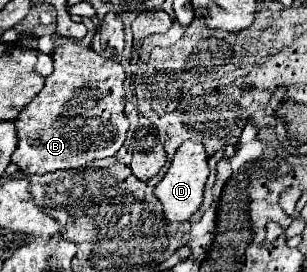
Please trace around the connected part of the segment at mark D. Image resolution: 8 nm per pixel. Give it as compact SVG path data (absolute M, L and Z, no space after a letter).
M189 140L183 142L177 148L177 152L175 152L175 156L167 168L167 174L155 186L155 196L163 204L165 218L169 218L173 222L187 220L203 202L203 186L207 182L207 176L209 176L209 166L207 166L207 154L205 154L203 144L189 142Z

